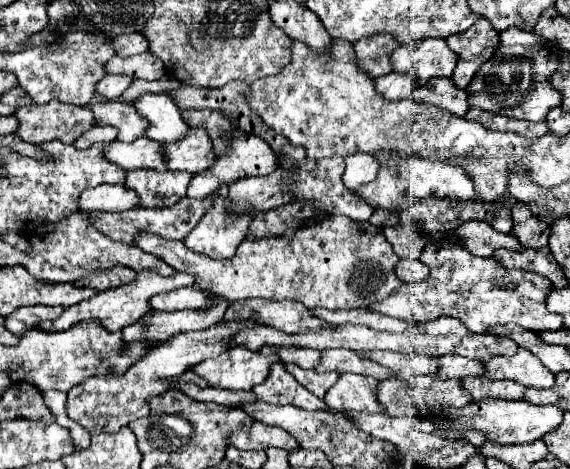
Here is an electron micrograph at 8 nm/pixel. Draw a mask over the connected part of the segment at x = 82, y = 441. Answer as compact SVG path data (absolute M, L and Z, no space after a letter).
M71 420L65 424L65 428L71 432L71 440L75 444L75 450L85 450L89 446L89 440L91 436L85 432L85 428L81 428L77 422L73 424Z

